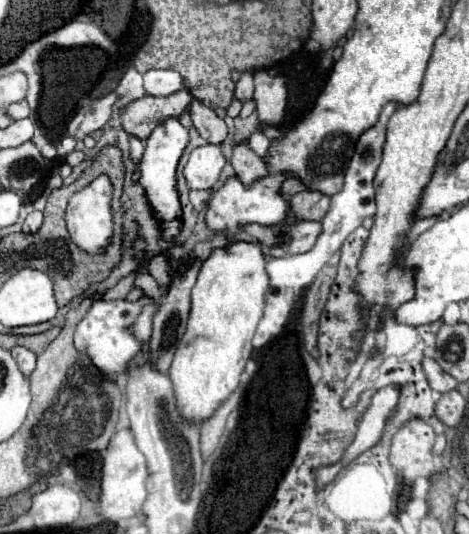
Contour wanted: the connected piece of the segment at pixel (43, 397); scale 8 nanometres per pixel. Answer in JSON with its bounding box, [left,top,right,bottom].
[30,298,92,416]

